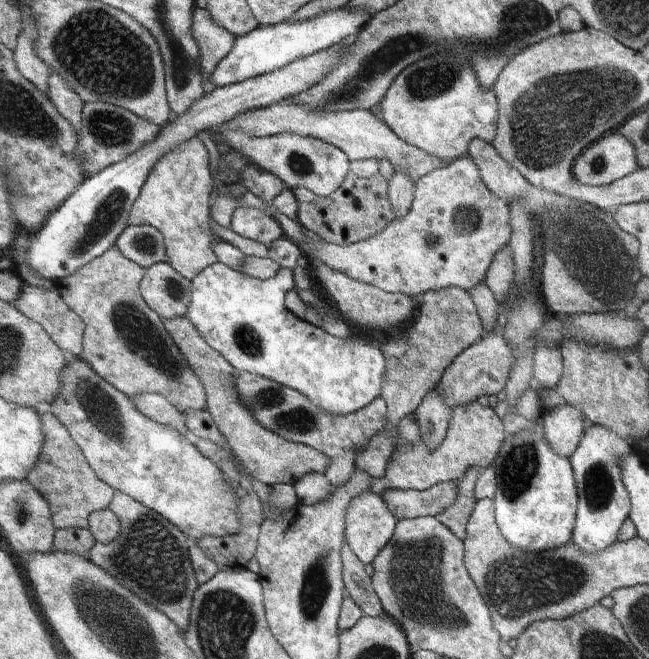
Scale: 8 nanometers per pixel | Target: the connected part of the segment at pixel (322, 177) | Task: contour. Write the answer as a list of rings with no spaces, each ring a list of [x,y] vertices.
[[[221,127],[221,137],[231,146],[232,150],[240,152],[248,163],[256,163],[260,168],[277,176],[284,182],[286,188],[294,190],[300,187],[311,190],[319,197],[330,196],[346,178],[350,170],[350,159],[339,148],[316,137],[303,137],[294,133],[280,133],[271,137],[251,137],[241,130],[228,131]]]

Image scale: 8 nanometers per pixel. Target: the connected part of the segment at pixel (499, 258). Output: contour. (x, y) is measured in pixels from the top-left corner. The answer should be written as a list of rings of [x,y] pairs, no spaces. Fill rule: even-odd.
[[[504,245],[495,255],[485,278],[486,286],[495,294],[498,301],[503,301],[515,280],[515,260],[510,245]]]

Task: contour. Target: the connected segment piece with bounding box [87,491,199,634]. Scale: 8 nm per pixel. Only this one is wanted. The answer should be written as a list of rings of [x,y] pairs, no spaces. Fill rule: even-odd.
[[[115,491],[108,509],[118,517],[118,538],[106,544],[95,541],[87,558],[109,572],[146,604],[163,612],[184,634],[189,627],[191,602],[199,587],[189,557],[190,538],[159,512],[144,506],[125,492]]]

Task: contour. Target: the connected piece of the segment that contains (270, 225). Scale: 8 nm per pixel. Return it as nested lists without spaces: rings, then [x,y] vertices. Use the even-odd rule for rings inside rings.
[[[236,208],[229,226],[236,234],[262,242],[270,246],[272,242],[284,236],[282,227],[265,212],[253,208]]]

